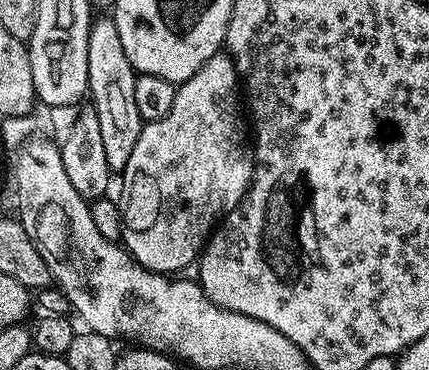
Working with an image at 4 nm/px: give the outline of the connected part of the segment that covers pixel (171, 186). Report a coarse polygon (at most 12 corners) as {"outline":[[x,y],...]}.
{"outline":[[228,54],[177,85],[124,170],[122,239],[178,274],[246,197]]}

